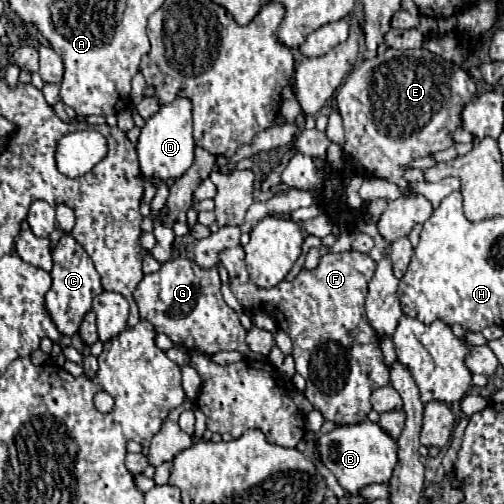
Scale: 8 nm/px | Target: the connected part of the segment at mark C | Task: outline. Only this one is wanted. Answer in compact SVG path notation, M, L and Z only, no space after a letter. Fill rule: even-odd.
M65 234L55 252L53 252L53 270L51 270L51 278L53 278L53 286L45 296L45 304L47 310L53 318L53 322L57 324L61 334L73 336L79 330L79 324L83 320L83 316L91 310L91 302L93 298L103 292L100 275L97 274L93 260L89 258L89 254L83 250L81 244L77 244L75 238L71 238L71 234Z

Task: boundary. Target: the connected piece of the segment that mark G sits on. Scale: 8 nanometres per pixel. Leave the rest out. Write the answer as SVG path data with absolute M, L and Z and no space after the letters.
M175 256L165 262L155 274L147 274L133 296L141 318L149 320L157 332L167 334L175 346L189 352L215 354L221 350L237 350L249 356L245 330L235 310L231 310L221 296L221 280L217 270L203 270L185 256Z

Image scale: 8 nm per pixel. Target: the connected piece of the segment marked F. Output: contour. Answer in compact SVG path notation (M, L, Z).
M241 246L229 248L221 252L221 264L229 272L231 280L231 292L239 300L239 304L247 312L257 312L263 310L273 320L277 326L293 340L293 358L297 364L297 372L307 380L305 396L307 400L321 410L325 420L337 422L337 424L357 424L367 418L369 412L369 398L371 392L383 384L389 384L389 366L383 362L383 352L379 348L379 338L375 336L375 330L371 324L367 324L365 312L365 296L367 296L367 284L375 272L377 262L369 254L361 252L329 252L321 256L319 264L313 270L303 268L295 280L279 282L273 288L257 288L251 284L249 272L245 268L245 252Z

